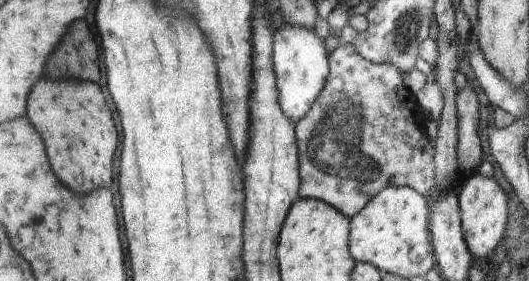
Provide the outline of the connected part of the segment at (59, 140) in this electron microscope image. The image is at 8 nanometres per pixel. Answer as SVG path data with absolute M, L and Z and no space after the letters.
M41 79L29 101L29 117L45 137L53 169L57 169L61 181L79 191L113 185L121 135L99 82Z

